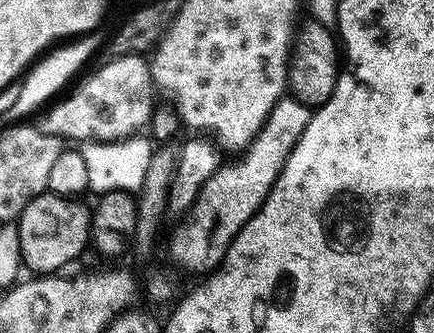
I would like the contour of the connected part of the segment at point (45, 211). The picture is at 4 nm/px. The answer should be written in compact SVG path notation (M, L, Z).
M44 193L29 201L19 214L19 236L24 268L31 273L59 273L66 263L71 263L92 238L91 211L75 197Z

